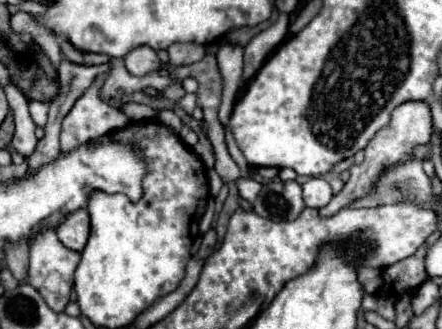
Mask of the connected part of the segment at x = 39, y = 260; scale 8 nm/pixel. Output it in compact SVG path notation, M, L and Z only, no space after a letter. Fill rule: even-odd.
M43 231L41 235L37 235L31 245L29 245L29 277L27 277L27 283L33 285L41 297L45 299L45 303L61 313L65 311L67 303L69 303L69 295L71 295L71 289L73 289L73 273L77 269L81 261L81 253L77 251L69 251L55 235L55 231Z

